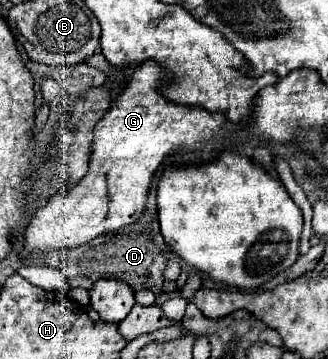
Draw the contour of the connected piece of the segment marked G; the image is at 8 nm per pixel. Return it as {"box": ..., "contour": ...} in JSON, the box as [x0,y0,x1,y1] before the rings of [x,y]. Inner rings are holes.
{"box":[22,60,228,260],"contour":[[[146,60],[142,68],[132,72],[124,92],[94,128],[86,176],[72,190],[56,194],[46,206],[34,212],[24,232],[22,260],[32,256],[32,252],[72,250],[100,234],[138,222],[144,214],[150,182],[172,152],[208,142],[228,122],[224,112],[176,104],[162,96],[160,90],[168,84],[170,76],[154,60]]]}

